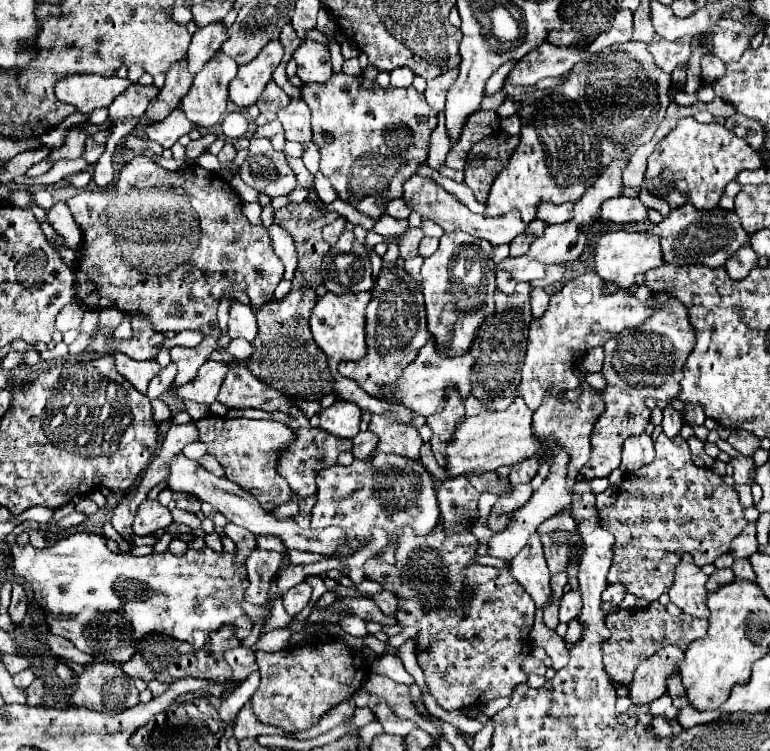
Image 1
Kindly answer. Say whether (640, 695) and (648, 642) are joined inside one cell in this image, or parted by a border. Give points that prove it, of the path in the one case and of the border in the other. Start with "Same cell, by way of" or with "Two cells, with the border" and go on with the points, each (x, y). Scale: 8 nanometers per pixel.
Two cells, with the border (629, 687), (637, 667), (646, 658), (657, 653), (660, 648), (674, 645), (679, 646), (685, 651)

